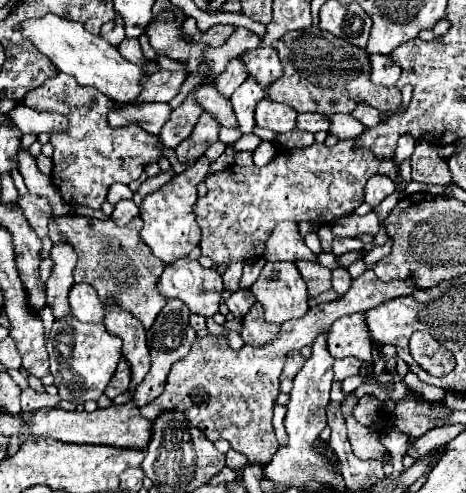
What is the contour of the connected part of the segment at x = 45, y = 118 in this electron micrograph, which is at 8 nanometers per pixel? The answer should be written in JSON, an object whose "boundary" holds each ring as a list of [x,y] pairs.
{"boundary":[[[19,104],[9,112],[9,120],[23,132],[47,132],[51,134],[53,130],[65,130],[67,128],[67,120],[59,114],[49,114],[49,112],[33,112],[29,106]]]}

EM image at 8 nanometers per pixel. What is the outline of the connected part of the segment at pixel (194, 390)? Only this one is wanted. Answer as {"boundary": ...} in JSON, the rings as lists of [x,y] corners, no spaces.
{"boundary":[[[387,240],[383,246],[375,246],[373,250],[369,250],[369,254],[363,258],[367,270],[353,280],[347,294],[339,296],[333,302],[309,308],[309,312],[303,318],[287,320],[281,326],[277,340],[265,344],[263,348],[243,346],[239,352],[235,352],[225,338],[213,338],[213,336],[197,338],[191,346],[191,352],[185,358],[177,360],[169,372],[165,390],[159,396],[161,400],[167,402],[163,410],[171,408],[183,410],[189,422],[201,432],[205,432],[209,440],[219,440],[219,438],[229,440],[233,450],[243,452],[247,456],[249,464],[257,464],[263,469],[279,448],[273,428],[273,406],[279,396],[279,376],[287,352],[301,350],[303,346],[313,346],[313,340],[321,332],[327,332],[331,324],[341,316],[367,312],[375,306],[385,304],[387,300],[417,292],[413,288],[411,279],[381,282],[375,276],[373,264],[389,252],[391,252],[391,240]]]}

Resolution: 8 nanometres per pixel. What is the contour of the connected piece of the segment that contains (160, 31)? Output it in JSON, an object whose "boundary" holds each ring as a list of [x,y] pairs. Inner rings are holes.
{"boundary":[[[161,12],[149,24],[147,36],[157,54],[167,54],[169,58],[183,60],[187,64],[187,72],[197,72],[205,46],[185,42],[185,34],[179,28],[183,20],[183,16],[175,16],[173,12]]]}

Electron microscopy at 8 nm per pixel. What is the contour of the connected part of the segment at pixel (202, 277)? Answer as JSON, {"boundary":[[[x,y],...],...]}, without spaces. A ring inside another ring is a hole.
{"boundary":[[[185,256],[163,270],[157,288],[165,298],[179,298],[191,312],[209,318],[219,312],[223,278],[215,268],[203,268]]]}

